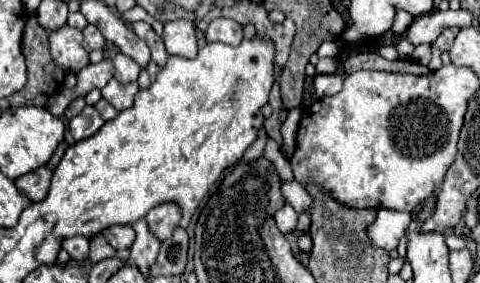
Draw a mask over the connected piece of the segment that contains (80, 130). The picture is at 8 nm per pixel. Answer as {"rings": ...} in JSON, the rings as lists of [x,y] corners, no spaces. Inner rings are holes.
{"rings":[[[85,106],[71,122],[69,122],[69,132],[71,136],[79,142],[89,136],[93,136],[99,128],[103,126],[103,118],[93,106]]]}

